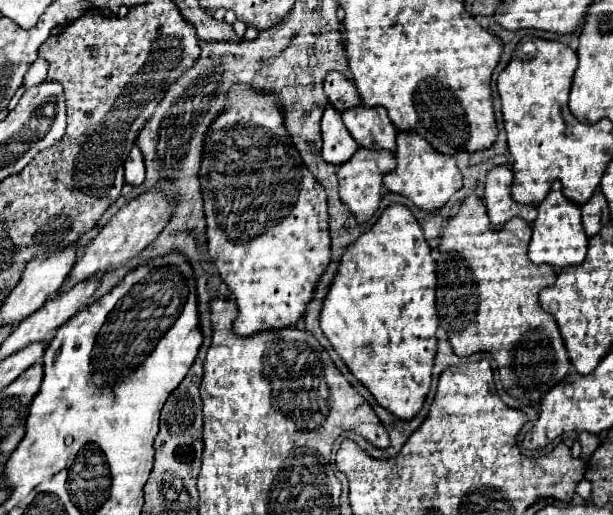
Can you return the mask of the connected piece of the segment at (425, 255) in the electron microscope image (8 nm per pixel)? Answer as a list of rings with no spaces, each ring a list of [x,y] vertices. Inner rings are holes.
[[[389,206],[377,224],[347,248],[339,264],[333,286],[323,304],[321,330],[347,364],[351,374],[373,394],[379,406],[399,420],[411,420],[423,408],[431,388],[433,364],[437,354],[437,308],[435,308],[435,262],[421,226],[409,208]]]

